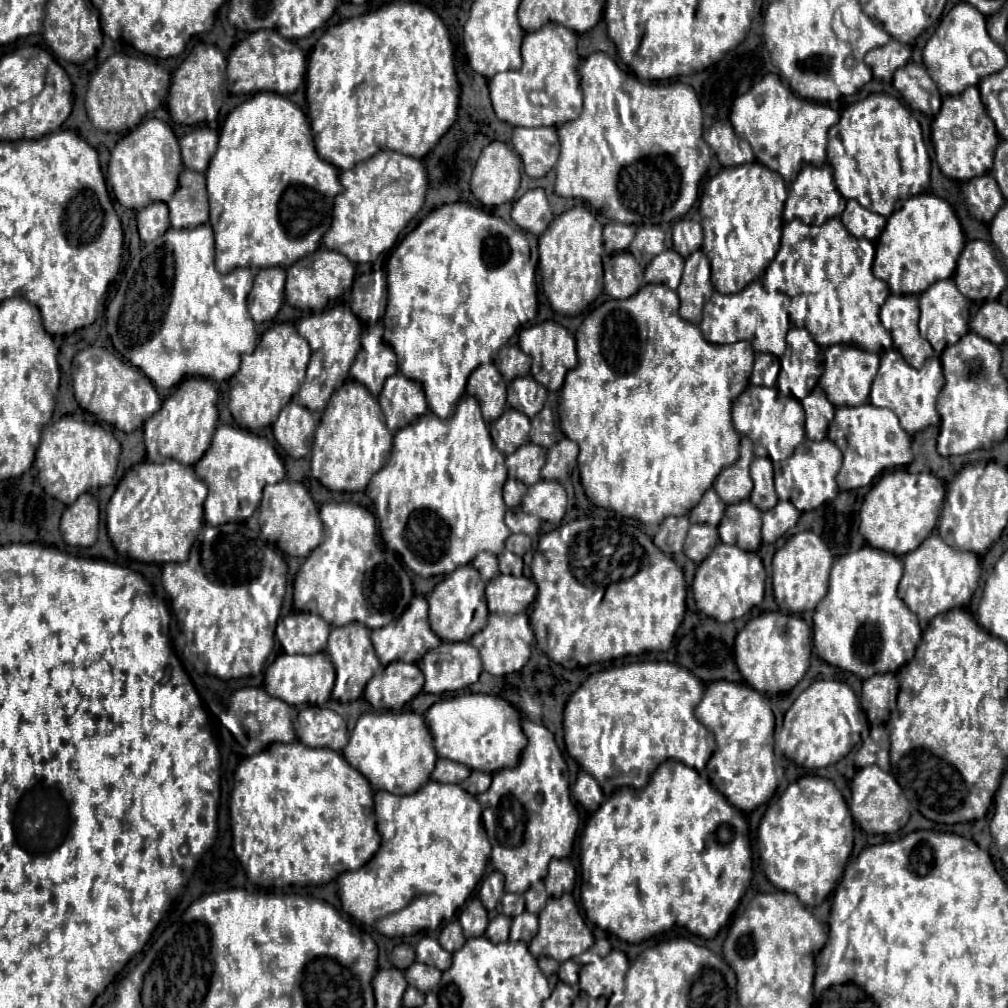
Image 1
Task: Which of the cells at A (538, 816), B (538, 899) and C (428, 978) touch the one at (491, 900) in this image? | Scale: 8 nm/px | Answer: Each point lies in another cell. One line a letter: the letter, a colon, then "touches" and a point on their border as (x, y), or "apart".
A: touches (504, 878)
B: apart
C: apart

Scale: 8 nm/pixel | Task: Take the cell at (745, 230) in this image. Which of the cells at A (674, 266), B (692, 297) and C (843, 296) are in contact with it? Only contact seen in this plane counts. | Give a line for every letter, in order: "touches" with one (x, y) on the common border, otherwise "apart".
A: apart
B: touches (710, 268)
C: touches (775, 254)

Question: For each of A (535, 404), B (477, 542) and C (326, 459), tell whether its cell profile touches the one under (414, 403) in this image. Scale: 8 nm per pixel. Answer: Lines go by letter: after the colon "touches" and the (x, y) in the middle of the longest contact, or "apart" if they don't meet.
A: apart
B: touches (411, 422)
C: touches (384, 416)

